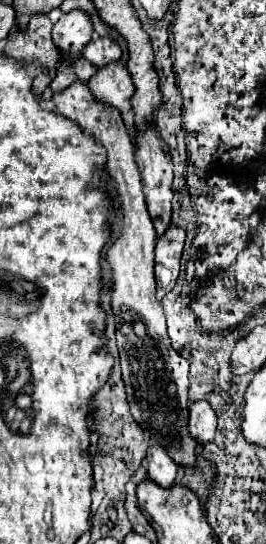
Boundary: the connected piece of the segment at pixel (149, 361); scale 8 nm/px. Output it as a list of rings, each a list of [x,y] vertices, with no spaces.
[[[79,82],[69,86],[69,90],[61,94],[53,94],[53,102],[65,118],[77,122],[85,134],[93,136],[93,140],[107,150],[107,162],[103,172],[107,178],[113,180],[115,192],[121,202],[123,224],[119,238],[107,250],[107,264],[111,268],[113,280],[111,308],[115,314],[119,360],[131,414],[135,422],[151,436],[153,444],[167,446],[169,456],[177,464],[193,466],[197,442],[191,440],[187,432],[189,362],[171,348],[171,340],[167,336],[165,326],[165,314],[155,298],[153,258],[157,234],[147,212],[141,172],[135,162],[133,138],[127,134],[121,114],[117,114],[117,110],[105,110],[105,106],[97,106],[97,102],[93,102],[93,94],[89,94],[89,88],[81,86]]]

